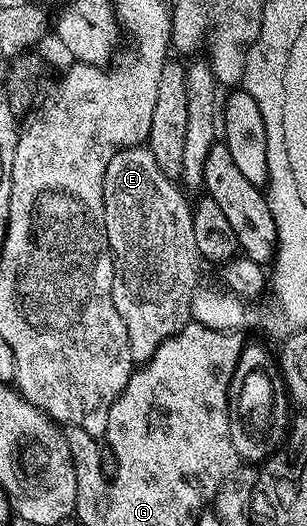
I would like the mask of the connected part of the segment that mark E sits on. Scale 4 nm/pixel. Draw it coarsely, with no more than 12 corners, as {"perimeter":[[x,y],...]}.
{"perimeter":[[150,147],[107,166],[113,305],[136,364],[191,319],[201,256]]}

